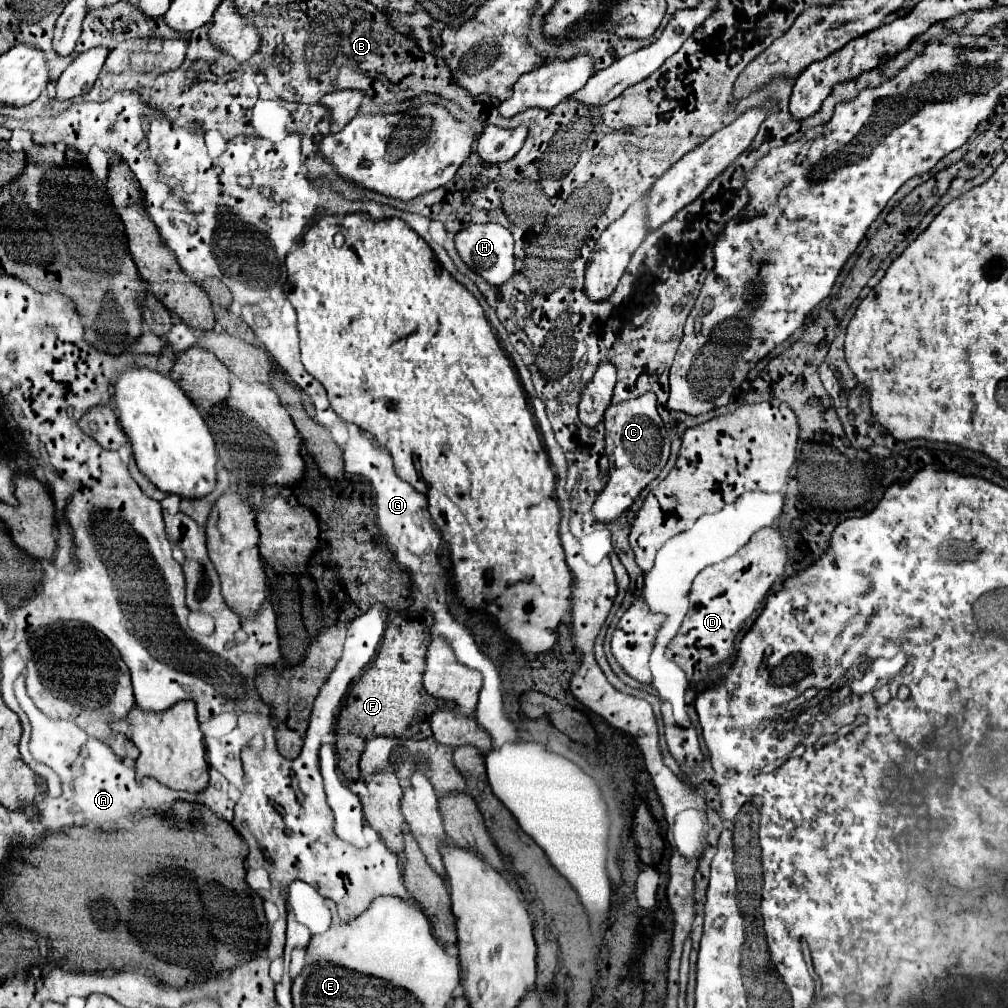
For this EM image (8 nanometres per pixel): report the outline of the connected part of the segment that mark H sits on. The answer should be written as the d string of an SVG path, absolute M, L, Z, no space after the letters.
M471 224L457 232L455 236L455 248L461 256L461 260L483 280L487 280L493 286L499 286L507 282L507 278L513 276L513 236L507 228L501 224Z

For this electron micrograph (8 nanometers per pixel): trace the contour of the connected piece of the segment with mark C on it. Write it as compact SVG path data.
M647 392L639 398L613 404L605 412L605 454L609 458L609 482L593 504L593 514L601 522L613 522L621 512L625 512L641 490L659 476L661 468L669 460L669 438L661 416L657 414L657 398Z

